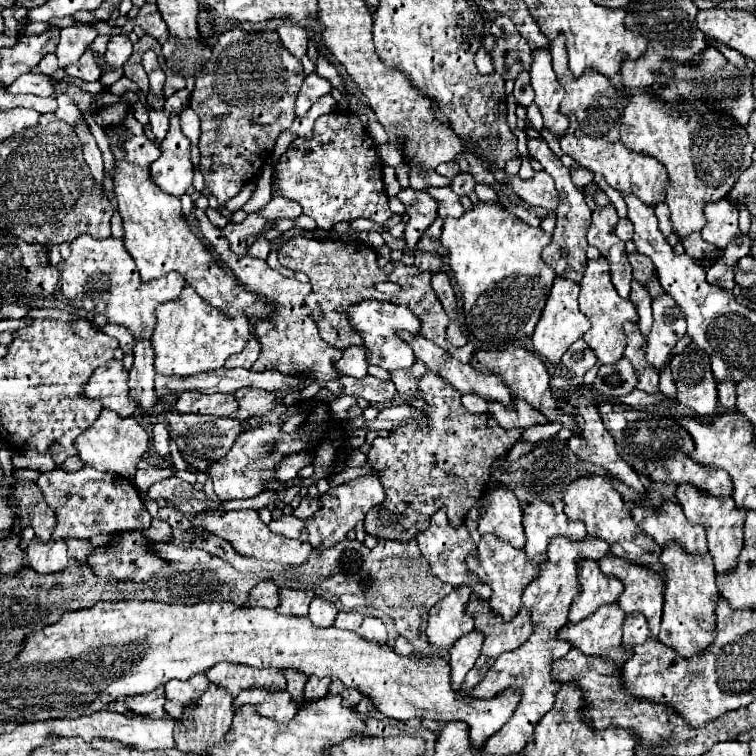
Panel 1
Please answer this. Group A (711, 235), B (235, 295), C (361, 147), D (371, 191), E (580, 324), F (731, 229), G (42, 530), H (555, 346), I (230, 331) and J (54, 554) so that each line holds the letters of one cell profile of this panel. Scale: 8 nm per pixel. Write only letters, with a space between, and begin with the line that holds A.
A F
B
C D
E H
G
I
J

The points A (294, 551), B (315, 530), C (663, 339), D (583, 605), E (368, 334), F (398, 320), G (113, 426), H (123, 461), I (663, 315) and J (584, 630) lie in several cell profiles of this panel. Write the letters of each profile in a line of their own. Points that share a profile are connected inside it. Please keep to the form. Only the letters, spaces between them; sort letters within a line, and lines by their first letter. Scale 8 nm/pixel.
A
B
C I
D
E F
G H
J

